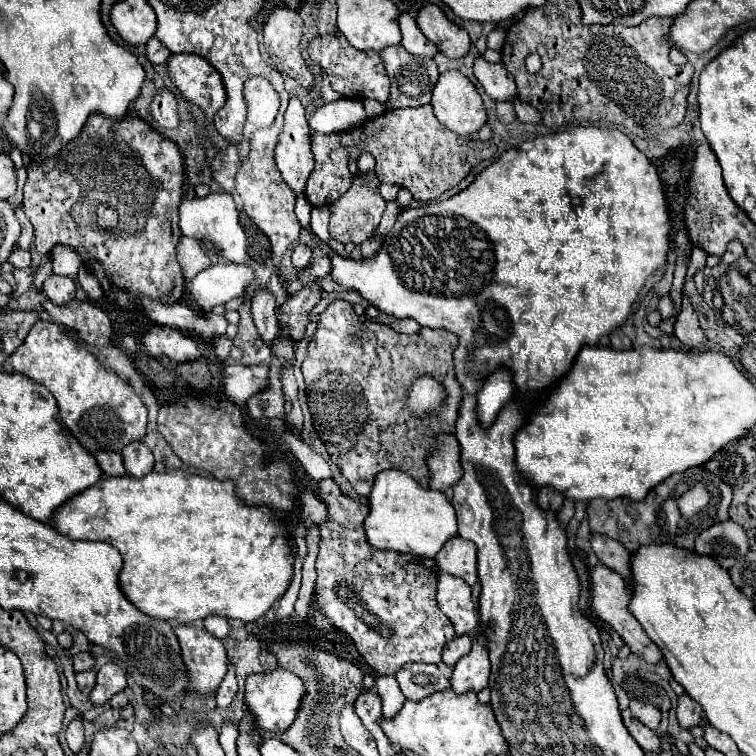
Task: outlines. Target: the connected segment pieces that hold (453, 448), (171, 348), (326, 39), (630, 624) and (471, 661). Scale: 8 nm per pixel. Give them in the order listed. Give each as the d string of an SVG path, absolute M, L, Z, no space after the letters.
M445 434L439 436L439 448L435 448L435 456L429 456L427 460L431 472L429 480L431 490L445 492L447 488L453 488L461 480L463 468L459 460L461 460L461 446L457 438Z
M159 324L149 326L147 332L143 334L141 342L149 356L153 356L153 358L167 356L169 360L173 360L177 364L197 360L201 356L199 344L195 342L193 336L179 332L179 330L173 330L173 334L171 334L167 326L159 326Z
M335 32L335 34L323 34L323 36L313 38L307 44L307 54L315 64L321 66L321 70L329 76L331 88L343 98L357 98L357 100L375 98L379 102L387 100L391 82L389 82L385 64L377 52L373 50L357 52L353 46L349 46L349 42L345 40L341 32Z
M597 564L597 566L591 568L591 594L593 594L591 610L599 618L599 622L609 626L613 632L617 632L633 654L639 654L641 658L645 658L651 664L657 664L661 660L661 650L651 642L651 638L643 632L641 624L627 610L627 604L629 604L629 598L631 598L629 584L625 584L625 580L621 576L617 576L617 572L613 572L611 568Z
M473 642L471 652L461 658L455 668L453 668L453 676L451 676L451 688L457 694L463 692L481 692L483 688L487 688L489 682L489 652L485 648L485 644L477 644Z

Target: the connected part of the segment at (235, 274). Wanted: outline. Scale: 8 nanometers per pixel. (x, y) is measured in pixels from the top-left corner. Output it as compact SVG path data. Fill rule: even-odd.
M219 260L201 270L195 278L185 280L185 288L189 290L193 304L207 312L217 304L225 304L227 300L243 296L251 280L253 272L249 268Z

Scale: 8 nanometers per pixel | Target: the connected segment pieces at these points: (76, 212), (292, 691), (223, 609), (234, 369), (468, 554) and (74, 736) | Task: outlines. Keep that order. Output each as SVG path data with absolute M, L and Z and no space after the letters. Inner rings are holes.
M93 114L87 122L87 126L81 130L81 136L75 138L73 142L69 142L61 152L57 152L55 156L43 160L43 162L31 162L29 170L27 170L27 182L25 182L25 188L23 188L23 202L21 202L21 208L23 212L27 214L29 222L33 224L33 230L35 230L35 250L45 256L49 254L49 250L55 246L55 244L63 244L63 246L69 246L73 248L83 264L91 270L91 274L99 280L105 296L107 296L107 288L113 288L115 290L115 298L117 298L117 306L127 310L127 312L141 312L143 314L143 306L141 306L141 298L147 296L155 302L163 302L163 304L175 304L181 294L183 294L183 274L181 274L181 266L175 258L175 246L181 238L181 230L179 230L179 224L177 224L177 208L183 200L183 196L187 198L193 198L195 192L189 190L187 194L183 194L183 158L177 150L177 146L163 138L157 130L153 130L149 124L145 124L143 120L139 120L137 116L125 116L125 120L121 122L115 122L115 120L109 120L105 116L97 116Z
M275 668L273 672L261 672L261 674L251 674L247 678L247 686L245 686L245 708L251 712L251 716L255 718L255 724L263 730L269 732L285 732L289 728L289 722L295 720L297 708L299 708L299 700L305 694L305 686L301 682L299 676L283 670L283 668Z
M151 472L143 478L131 478L131 476L117 476L117 478L101 478L97 484L93 484L91 488L83 490L81 494L73 496L71 500L67 500L61 508L57 508L51 516L51 526L61 534L67 536L71 540L105 540L111 546L115 546L123 558L123 568L119 572L119 586L125 594L125 598L141 612L145 612L151 618L157 620L167 620L167 622L177 622L177 624L191 624L195 620L203 620L211 614L215 616L223 616L229 620L241 620L241 622L253 622L257 618L261 618L273 604L275 600L279 600L293 576L293 554L291 554L291 546L287 542L287 534L285 528L273 518L273 512L265 506L245 506L241 504L241 500L237 500L235 490L233 490L233 482L219 482L215 478L203 478L203 476L195 476L195 474L187 474L187 472Z
M231 364L223 370L223 396L237 404L245 406L247 398L261 392L267 384L267 370L269 366L241 366Z
M453 536L443 544L435 562L441 572L453 574L463 578L467 584L477 584L477 558L475 558L475 544L467 542L459 536Z
M77 714L71 724L67 726L67 742L69 742L69 748L73 752L79 752L83 746L85 746L85 740L83 740L83 720L81 720L81 714Z

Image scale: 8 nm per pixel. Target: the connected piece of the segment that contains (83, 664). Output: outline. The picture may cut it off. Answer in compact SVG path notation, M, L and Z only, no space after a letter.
M81 652L77 656L73 656L73 670L75 672L85 672L85 670L91 670L93 668L93 656L89 652Z

